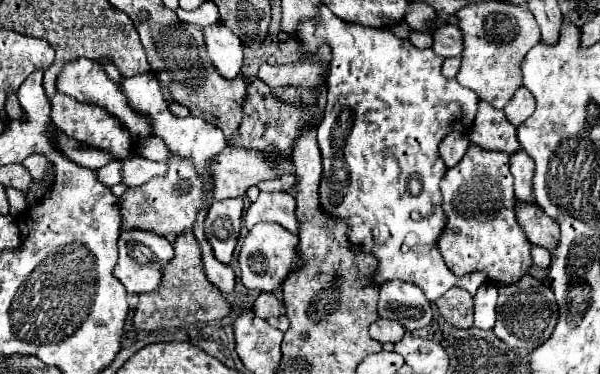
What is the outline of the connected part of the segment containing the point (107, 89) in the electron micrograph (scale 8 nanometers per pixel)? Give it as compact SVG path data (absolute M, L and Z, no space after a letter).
M77 58L77 60L67 62L67 64L61 68L61 72L59 72L57 80L55 80L55 88L57 88L57 92L67 94L67 96L71 96L71 98L75 98L75 100L79 100L79 102L97 104L97 106L105 108L107 112L115 114L115 116L125 124L125 128L131 132L133 140L141 142L143 138L151 136L151 126L149 126L149 122L145 120L145 116L137 114L137 112L127 104L123 92L119 90L119 86L117 86L115 82L109 80L109 76L105 74L105 70L103 70L103 66L101 66L99 62L89 60L89 58Z

